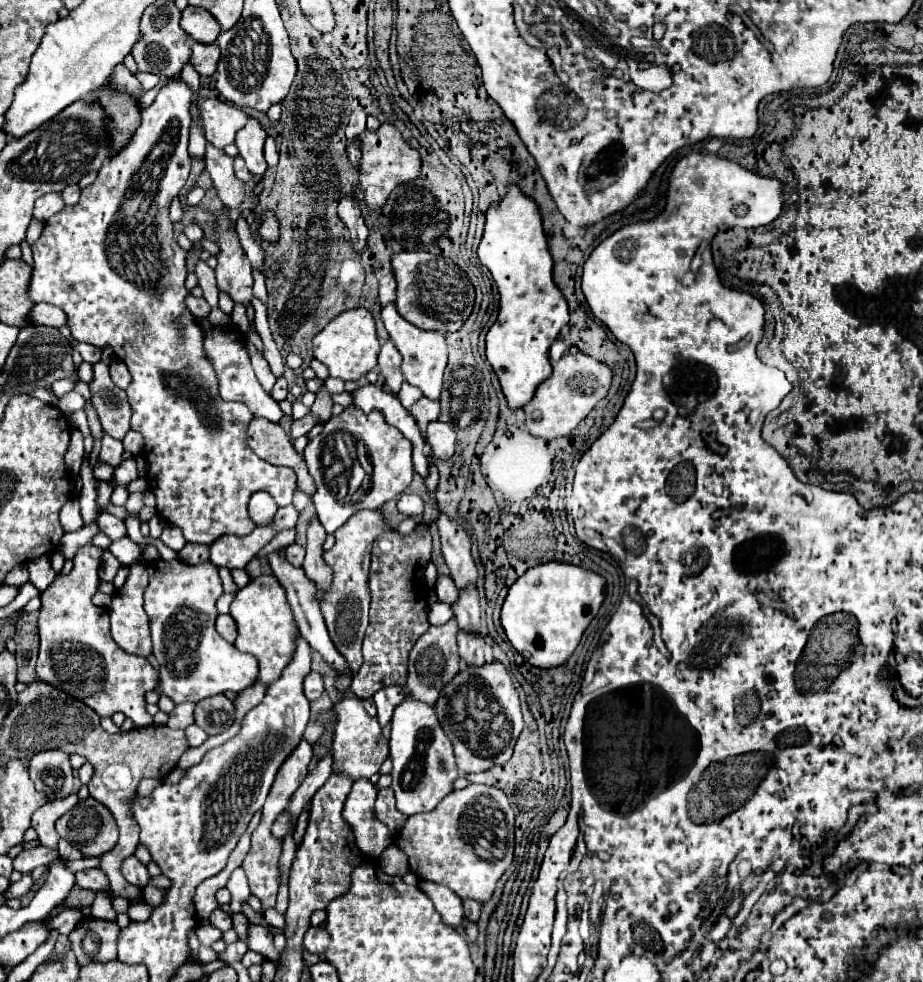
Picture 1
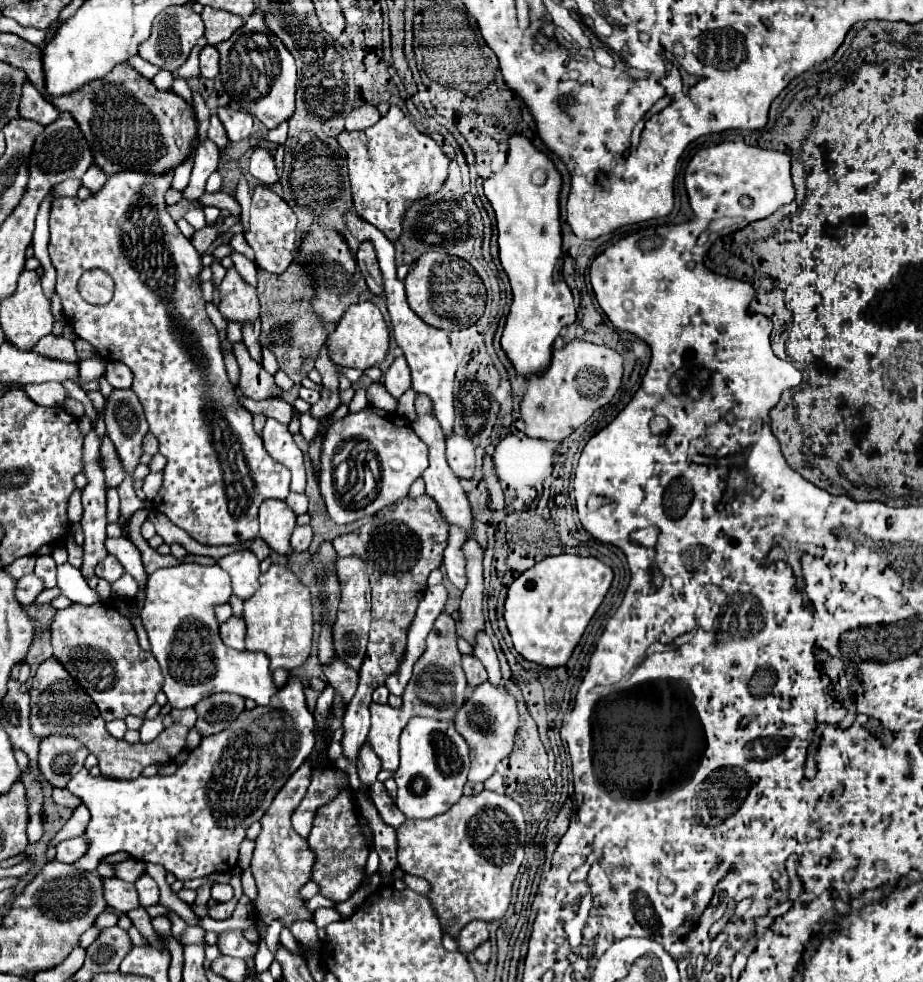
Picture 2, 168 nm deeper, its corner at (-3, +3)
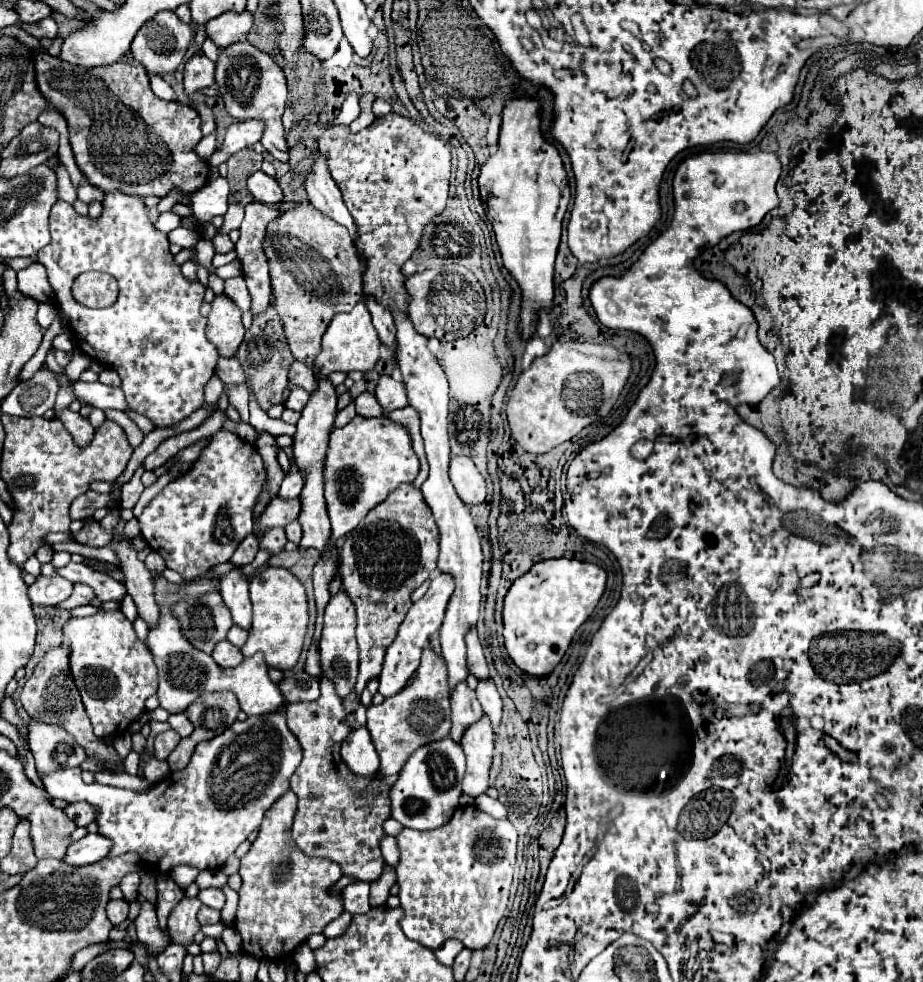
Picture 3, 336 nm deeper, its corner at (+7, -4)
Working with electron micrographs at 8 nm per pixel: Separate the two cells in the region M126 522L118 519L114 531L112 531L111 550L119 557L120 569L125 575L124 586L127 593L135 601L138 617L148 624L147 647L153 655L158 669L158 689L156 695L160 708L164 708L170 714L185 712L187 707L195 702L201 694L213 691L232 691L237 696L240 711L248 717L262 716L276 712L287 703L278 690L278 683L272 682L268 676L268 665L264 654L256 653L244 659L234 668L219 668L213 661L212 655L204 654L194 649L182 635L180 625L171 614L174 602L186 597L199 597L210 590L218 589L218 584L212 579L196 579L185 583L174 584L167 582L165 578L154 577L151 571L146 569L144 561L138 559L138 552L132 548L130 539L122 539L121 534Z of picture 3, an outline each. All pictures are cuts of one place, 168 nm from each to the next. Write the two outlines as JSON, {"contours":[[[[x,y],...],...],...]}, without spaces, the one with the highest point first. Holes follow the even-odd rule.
{"contours":[[[[118,519],[114,531],[112,531],[111,550],[119,557],[120,569],[125,575],[124,586],[127,593],[135,601],[138,617],[153,627],[160,619],[161,611],[157,603],[154,588],[154,575],[146,569],[144,561],[138,559],[138,552],[132,548],[130,539],[122,539],[121,534],[126,522]]],[[[165,578],[154,579],[157,603],[160,606],[160,619],[153,627],[148,627],[147,647],[153,655],[158,669],[158,689],[156,695],[160,708],[170,714],[185,712],[187,707],[195,702],[201,694],[213,691],[232,691],[237,696],[240,711],[248,717],[262,716],[276,712],[287,703],[278,690],[278,683],[272,682],[268,676],[268,665],[264,654],[256,653],[244,659],[234,668],[219,668],[212,655],[204,654],[194,649],[182,635],[180,625],[171,614],[174,602],[186,597],[199,597],[210,590],[218,589],[218,584],[212,579],[196,579],[185,583],[174,584]]]]}

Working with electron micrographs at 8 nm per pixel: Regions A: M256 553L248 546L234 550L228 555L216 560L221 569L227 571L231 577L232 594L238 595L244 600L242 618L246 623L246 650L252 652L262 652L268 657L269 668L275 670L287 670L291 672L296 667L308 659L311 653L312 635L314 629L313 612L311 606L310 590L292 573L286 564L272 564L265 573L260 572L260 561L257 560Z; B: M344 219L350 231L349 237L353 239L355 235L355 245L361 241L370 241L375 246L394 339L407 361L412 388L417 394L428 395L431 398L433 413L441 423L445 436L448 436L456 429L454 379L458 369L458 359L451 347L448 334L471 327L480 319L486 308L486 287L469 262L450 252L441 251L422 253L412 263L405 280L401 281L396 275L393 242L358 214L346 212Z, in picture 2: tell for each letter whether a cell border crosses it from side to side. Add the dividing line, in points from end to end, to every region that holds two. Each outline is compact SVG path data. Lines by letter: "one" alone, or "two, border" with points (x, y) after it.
A: two, border (260, 573), (257, 578), (258, 586), (244, 600)
B: two, border (404, 281), (405, 298), (408, 306), (428, 324), (446, 329), (449, 332)

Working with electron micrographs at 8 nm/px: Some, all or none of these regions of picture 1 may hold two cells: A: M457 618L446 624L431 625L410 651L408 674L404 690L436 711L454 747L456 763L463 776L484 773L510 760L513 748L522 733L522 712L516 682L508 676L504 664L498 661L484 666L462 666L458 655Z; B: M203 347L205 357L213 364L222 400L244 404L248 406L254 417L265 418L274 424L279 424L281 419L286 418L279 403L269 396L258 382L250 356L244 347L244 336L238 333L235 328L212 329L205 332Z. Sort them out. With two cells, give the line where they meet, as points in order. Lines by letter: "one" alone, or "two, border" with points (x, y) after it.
A: two, border (462, 666), (441, 690), (437, 702), (432, 706)
B: one

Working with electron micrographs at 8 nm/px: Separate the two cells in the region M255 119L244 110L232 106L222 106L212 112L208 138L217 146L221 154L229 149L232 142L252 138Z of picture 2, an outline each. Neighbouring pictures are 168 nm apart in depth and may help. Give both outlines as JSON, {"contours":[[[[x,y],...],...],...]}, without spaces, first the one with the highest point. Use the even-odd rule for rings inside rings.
{"contours":[[[[222,106],[216,110],[217,118],[223,124],[229,142],[252,138],[255,130],[255,119],[244,110],[232,106]]],[[[212,112],[210,116],[208,138],[215,143],[215,146],[219,148],[221,154],[225,153],[226,150],[229,149],[229,145],[231,145],[223,128],[223,124],[220,123],[220,119],[217,118],[216,112]]]]}

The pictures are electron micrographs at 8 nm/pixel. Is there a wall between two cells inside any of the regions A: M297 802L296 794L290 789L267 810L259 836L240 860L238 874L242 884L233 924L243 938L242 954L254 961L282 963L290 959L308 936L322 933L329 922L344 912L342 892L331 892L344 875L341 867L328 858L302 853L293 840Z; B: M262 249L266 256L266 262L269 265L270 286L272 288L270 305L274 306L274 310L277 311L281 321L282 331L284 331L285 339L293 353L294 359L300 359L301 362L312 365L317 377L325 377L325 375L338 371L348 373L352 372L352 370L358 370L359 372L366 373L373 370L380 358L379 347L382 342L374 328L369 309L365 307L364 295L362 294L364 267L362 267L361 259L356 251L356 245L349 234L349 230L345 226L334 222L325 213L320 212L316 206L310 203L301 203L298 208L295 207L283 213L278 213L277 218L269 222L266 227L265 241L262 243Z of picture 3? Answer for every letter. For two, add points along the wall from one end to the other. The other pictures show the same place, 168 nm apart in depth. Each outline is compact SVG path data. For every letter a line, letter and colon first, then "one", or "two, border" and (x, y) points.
A: one
B: two, border (363, 300), (348, 311), (337, 313), (328, 322), (313, 365)

